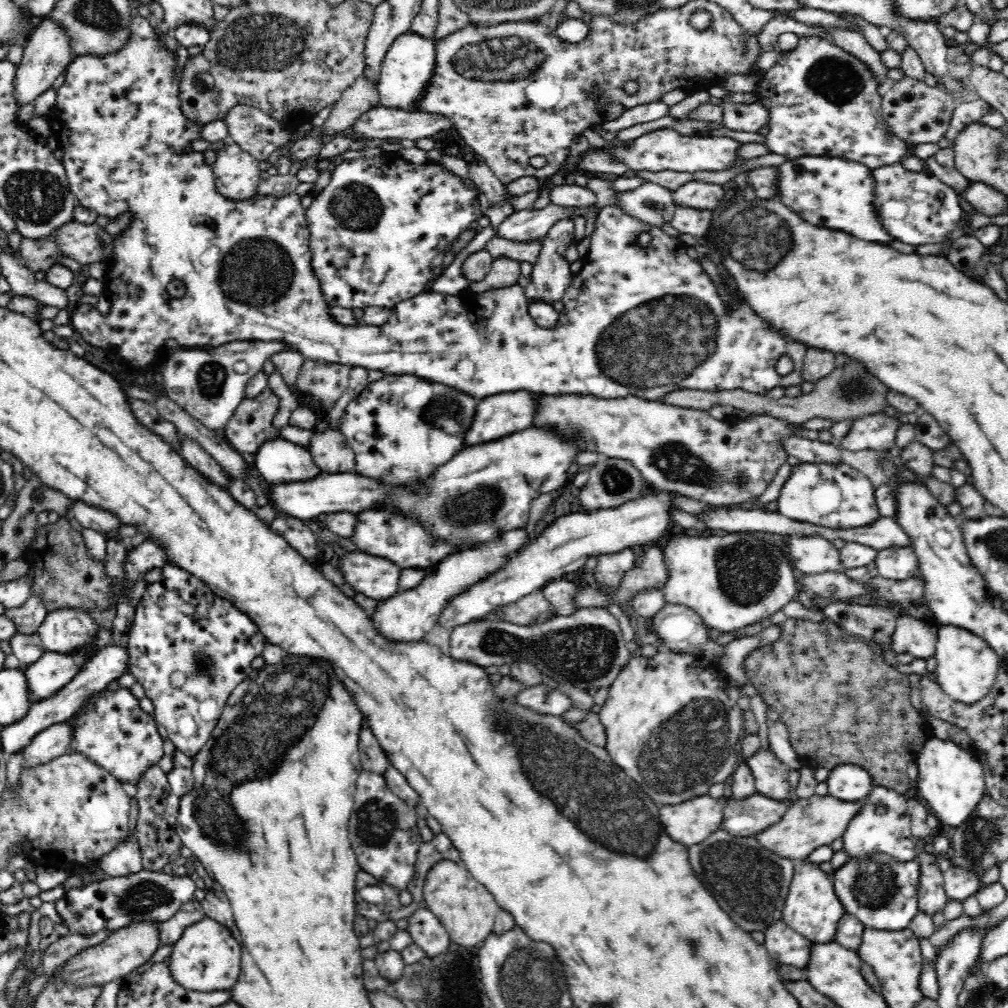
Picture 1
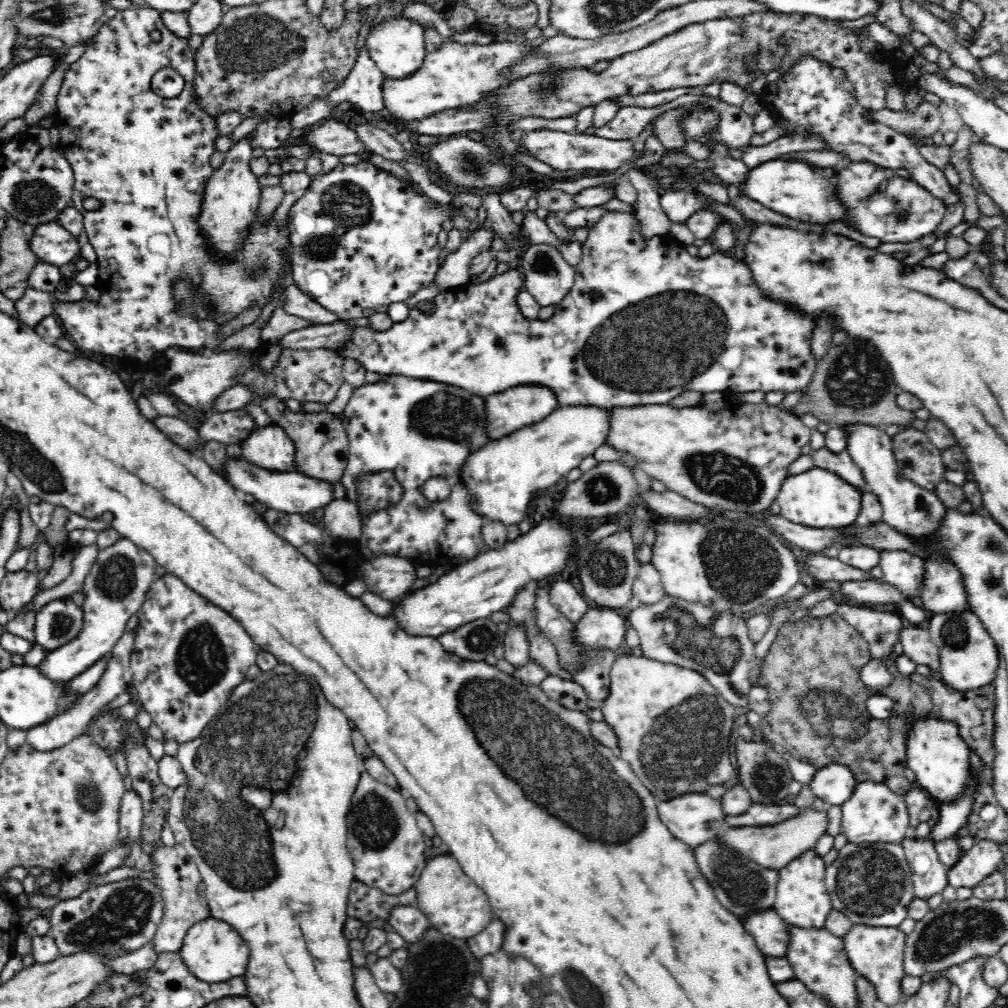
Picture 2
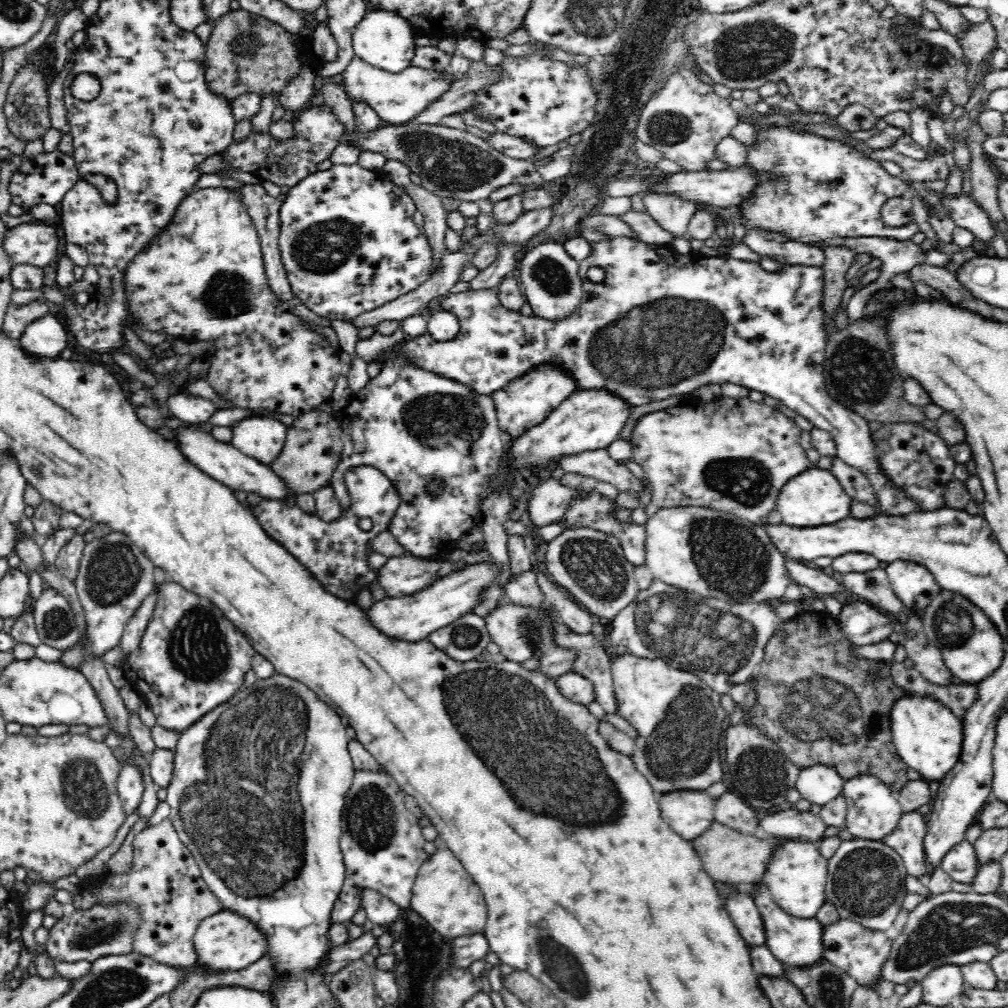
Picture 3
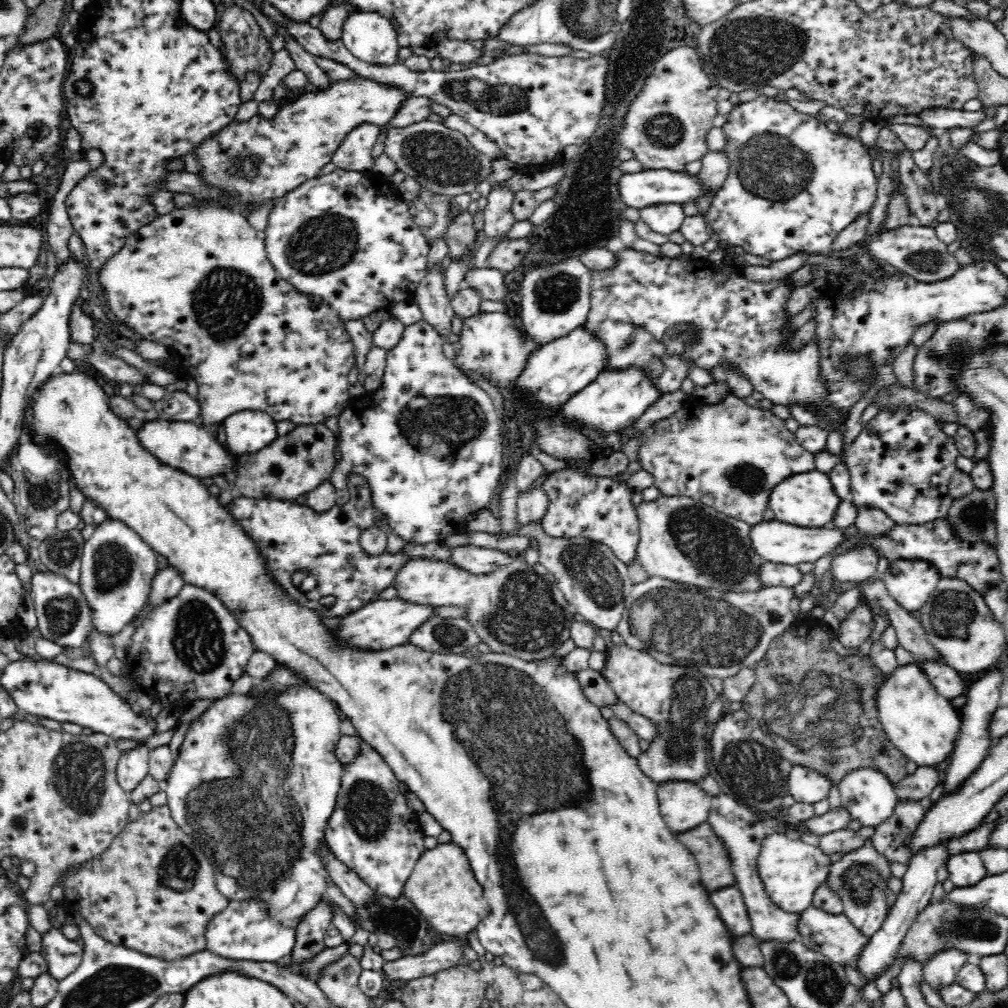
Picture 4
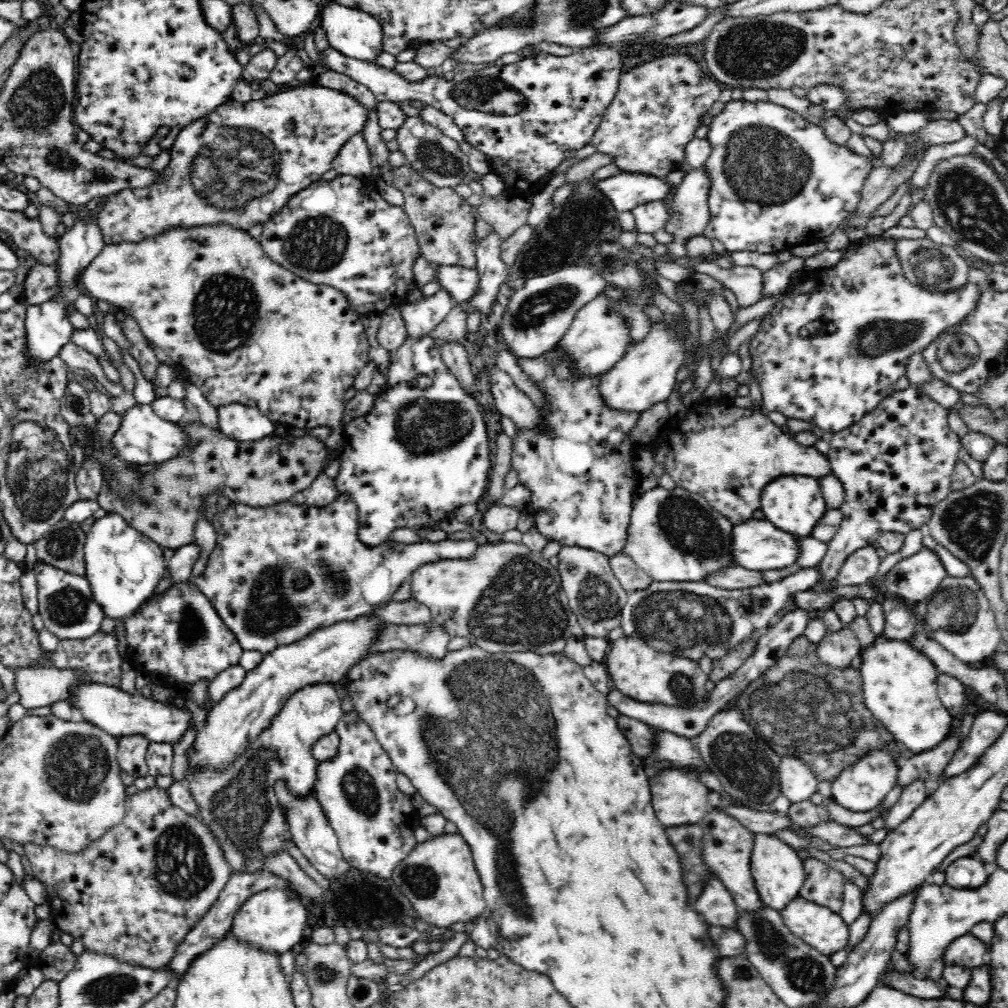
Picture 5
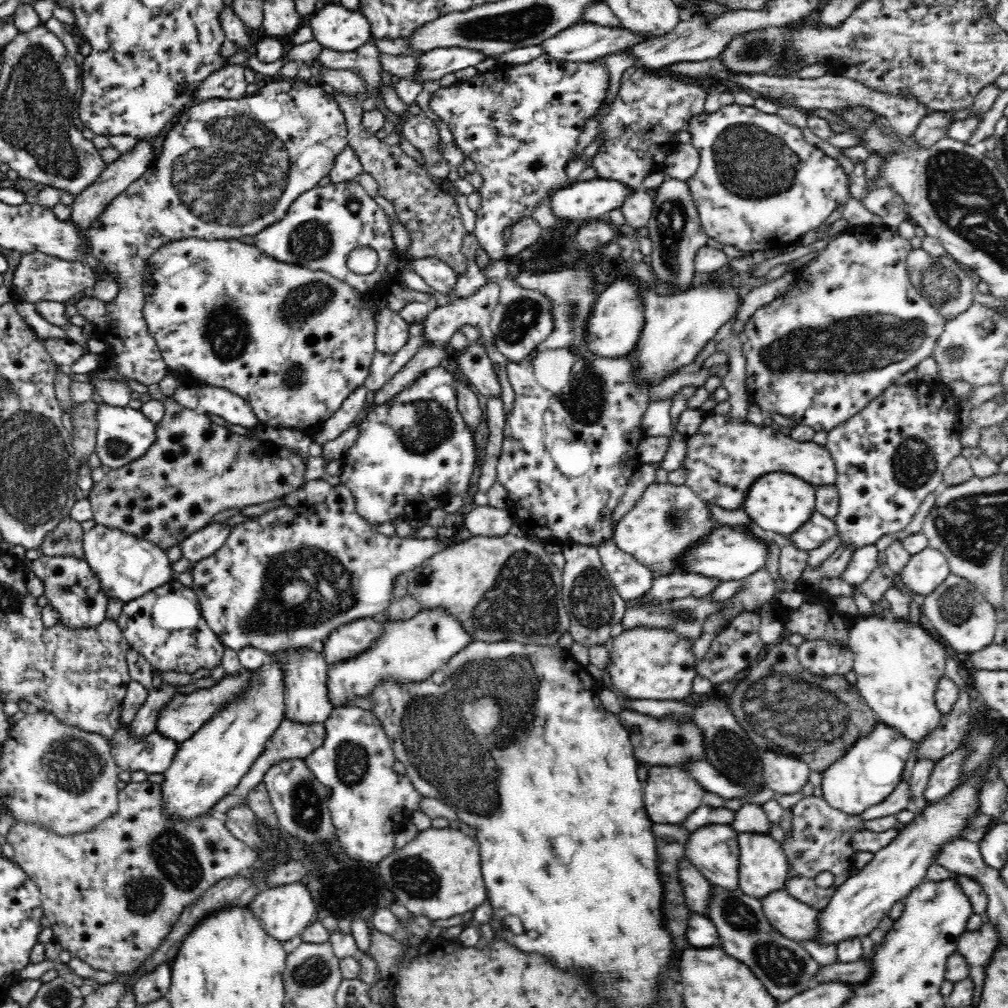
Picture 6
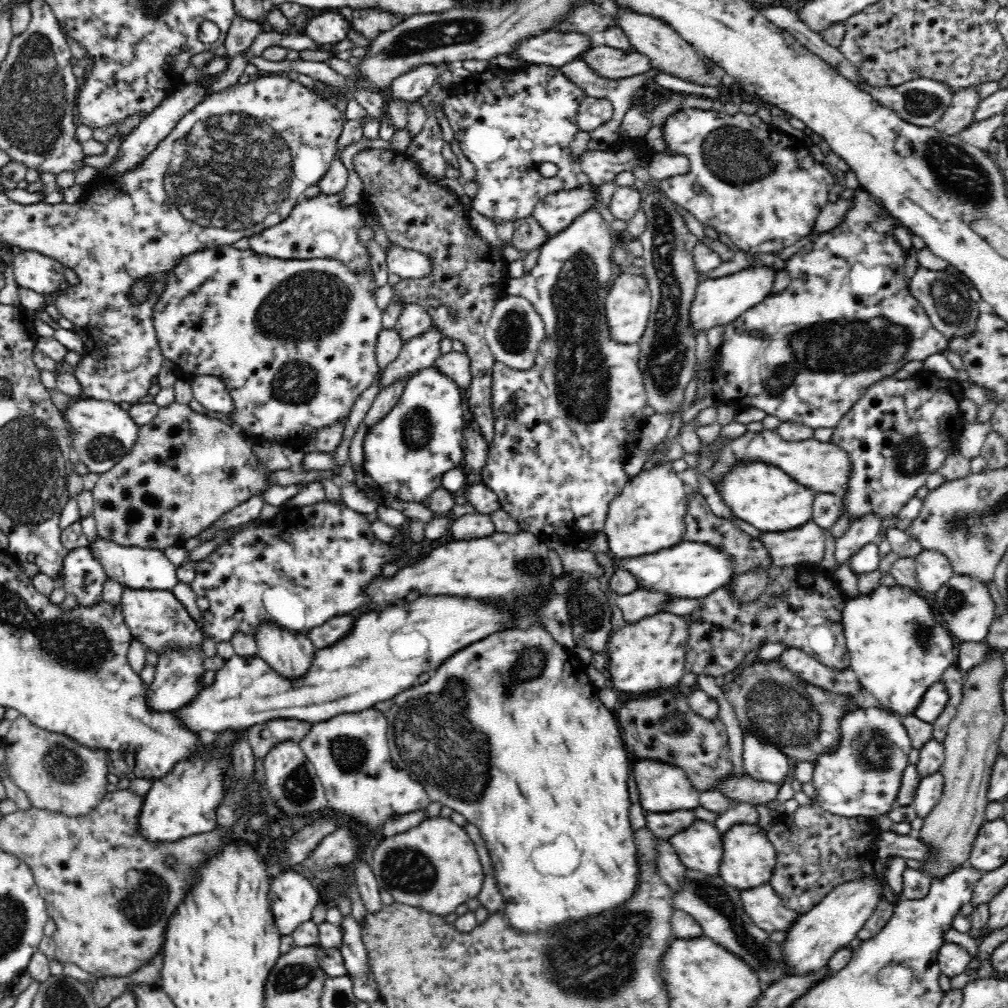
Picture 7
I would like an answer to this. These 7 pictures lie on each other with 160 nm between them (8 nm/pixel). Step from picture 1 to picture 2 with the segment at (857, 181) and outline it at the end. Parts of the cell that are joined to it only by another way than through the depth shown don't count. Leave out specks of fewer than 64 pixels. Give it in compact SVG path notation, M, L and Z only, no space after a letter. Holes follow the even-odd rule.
M768 160L758 166L754 166L754 168L750 168L748 176L742 182L735 183L738 183L737 188L740 196L746 195L748 199L760 202L764 207L771 208L788 218L801 220L802 222L813 222L822 226L826 226L830 220L844 222L844 207L842 207L842 203L840 203L840 199L838 199L838 195L834 191L836 190L836 177L834 177L833 168L828 169L827 174L825 174L822 167L814 169L814 167L799 161Z

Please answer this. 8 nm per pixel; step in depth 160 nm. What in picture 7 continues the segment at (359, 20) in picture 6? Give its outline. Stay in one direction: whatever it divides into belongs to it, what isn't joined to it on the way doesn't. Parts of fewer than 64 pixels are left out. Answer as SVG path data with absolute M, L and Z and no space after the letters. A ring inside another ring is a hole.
M333 10L312 17L302 32L314 42L320 44L335 44L346 38L346 32L351 29L351 22L347 22L340 14Z

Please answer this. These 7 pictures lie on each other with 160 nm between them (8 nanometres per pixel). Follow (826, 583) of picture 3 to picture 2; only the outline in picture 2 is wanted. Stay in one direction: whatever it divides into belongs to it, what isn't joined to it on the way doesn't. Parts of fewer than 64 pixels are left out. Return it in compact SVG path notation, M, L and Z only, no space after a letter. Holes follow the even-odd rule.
M848 581L839 582L837 593L838 596L846 596L854 598L859 604L894 604L894 602L902 602L904 600L902 593L888 584L886 581Z

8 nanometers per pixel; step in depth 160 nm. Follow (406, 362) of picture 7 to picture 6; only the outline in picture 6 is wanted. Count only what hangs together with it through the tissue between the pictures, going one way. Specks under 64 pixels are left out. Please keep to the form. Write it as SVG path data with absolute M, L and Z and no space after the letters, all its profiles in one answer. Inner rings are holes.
M488 283L480 288L467 299L456 299L450 305L444 307L435 306L431 313L425 318L424 324L422 324L422 333L424 333L424 340L420 342L420 347L440 347L440 349L446 349L449 346L450 338L462 326L462 324L471 324L472 326L478 326L482 334L482 346L484 347L486 354L490 360L499 366L499 382L501 389L501 399L504 404L504 411L508 412L512 409L512 402L514 402L514 389L510 385L508 375L506 375L506 364L509 363L498 352L494 334L490 330L490 318L492 318L492 312L496 306L498 306L500 300L500 287L496 283Z

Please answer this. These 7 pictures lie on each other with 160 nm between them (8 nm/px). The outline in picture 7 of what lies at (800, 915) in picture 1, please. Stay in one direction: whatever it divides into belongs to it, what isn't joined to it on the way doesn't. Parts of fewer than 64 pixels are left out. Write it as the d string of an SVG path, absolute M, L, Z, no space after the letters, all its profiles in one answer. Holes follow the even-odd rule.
M736 822L726 832L720 832L723 837L723 858L719 865L719 876L725 884L730 884L739 890L760 887L767 884L776 867L776 854L766 830L758 823Z

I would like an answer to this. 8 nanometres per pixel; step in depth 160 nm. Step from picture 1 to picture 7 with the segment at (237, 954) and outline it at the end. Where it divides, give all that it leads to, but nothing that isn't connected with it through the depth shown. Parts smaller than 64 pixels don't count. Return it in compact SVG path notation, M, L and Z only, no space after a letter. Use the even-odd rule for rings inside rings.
M294 870L280 871L272 877L269 891L272 913L281 934L292 934L304 922L310 921L312 912L319 904L319 892L312 885L311 877Z

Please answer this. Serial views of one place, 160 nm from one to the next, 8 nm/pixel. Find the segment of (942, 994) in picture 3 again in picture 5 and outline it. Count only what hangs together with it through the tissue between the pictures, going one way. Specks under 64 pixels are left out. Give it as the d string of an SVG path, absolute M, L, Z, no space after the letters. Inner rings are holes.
M965 934L964 936L955 938L947 947L943 959L945 964L958 964L968 968L976 968L986 965L984 962L984 954L988 950L989 945L976 938L973 934Z

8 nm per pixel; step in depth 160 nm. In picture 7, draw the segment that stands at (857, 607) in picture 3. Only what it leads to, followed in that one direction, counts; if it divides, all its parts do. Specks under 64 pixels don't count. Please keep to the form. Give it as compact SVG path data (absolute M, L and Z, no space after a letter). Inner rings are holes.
M785 648L777 660L796 678L825 691L854 696L862 689L857 674L850 667L836 671L798 648Z

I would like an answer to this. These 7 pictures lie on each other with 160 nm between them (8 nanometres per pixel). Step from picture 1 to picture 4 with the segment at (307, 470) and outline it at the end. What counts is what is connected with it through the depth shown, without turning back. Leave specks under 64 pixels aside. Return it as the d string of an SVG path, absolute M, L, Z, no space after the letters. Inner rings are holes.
M242 410L230 414L223 422L228 446L232 453L256 452L279 436L276 422L258 410Z

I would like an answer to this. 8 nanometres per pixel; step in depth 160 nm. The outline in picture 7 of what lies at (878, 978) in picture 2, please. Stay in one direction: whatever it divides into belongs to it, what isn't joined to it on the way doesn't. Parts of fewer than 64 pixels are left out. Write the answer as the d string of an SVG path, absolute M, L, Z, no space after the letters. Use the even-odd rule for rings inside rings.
M768 883L760 887L739 890L739 896L745 914L756 927L767 933L788 930L790 924L800 916L783 906L783 901Z

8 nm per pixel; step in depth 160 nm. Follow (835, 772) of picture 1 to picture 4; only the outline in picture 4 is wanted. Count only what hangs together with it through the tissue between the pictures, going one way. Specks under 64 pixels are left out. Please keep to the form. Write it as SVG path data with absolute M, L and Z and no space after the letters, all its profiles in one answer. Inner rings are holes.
M793 765L788 774L788 794L796 803L814 804L828 796L832 782L826 775L802 765Z

